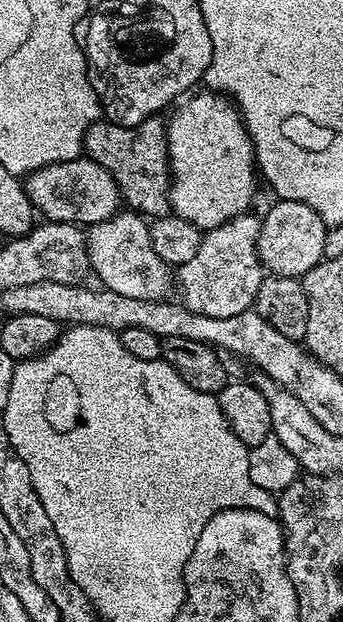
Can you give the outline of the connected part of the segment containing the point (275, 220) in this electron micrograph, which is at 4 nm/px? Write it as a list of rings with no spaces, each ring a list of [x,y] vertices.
[[[279,199],[266,212],[266,217],[261,217],[262,230],[258,235],[258,257],[263,265],[273,275],[293,276],[301,278],[305,276],[312,266],[316,266],[325,257],[324,244],[327,224],[304,202]]]

